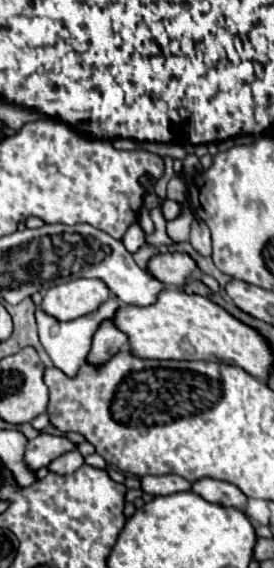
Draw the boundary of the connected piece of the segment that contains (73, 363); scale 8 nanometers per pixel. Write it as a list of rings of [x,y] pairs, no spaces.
[[[113,298],[113,300],[107,300],[105,304],[101,304],[101,308],[97,308],[97,312],[91,312],[89,316],[79,316],[77,320],[69,320],[69,322],[61,322],[61,320],[37,310],[35,316],[37,316],[37,326],[39,326],[39,338],[41,338],[41,344],[43,344],[45,352],[49,354],[53,366],[59,368],[63,374],[67,374],[71,378],[77,376],[79,368],[87,360],[87,352],[91,348],[91,338],[93,338],[95,330],[101,326],[101,322],[109,320],[115,314],[117,308],[119,308],[119,304]]]

